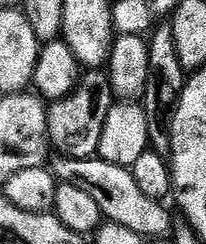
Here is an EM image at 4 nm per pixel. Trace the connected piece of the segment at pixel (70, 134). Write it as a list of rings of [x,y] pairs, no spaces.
[[[100,70],[85,73],[79,85],[62,100],[53,101],[47,107],[46,133],[51,147],[65,157],[86,160],[98,153],[100,137],[104,130],[104,120],[114,103],[109,77]]]

